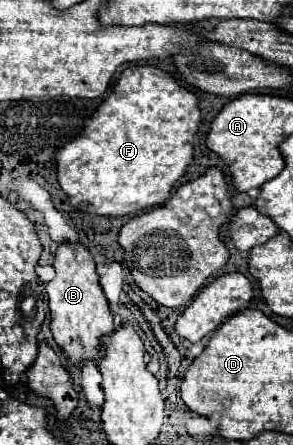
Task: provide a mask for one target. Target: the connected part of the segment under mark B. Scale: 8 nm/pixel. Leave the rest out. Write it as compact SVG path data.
M59 242L55 250L53 268L57 276L47 282L49 310L51 310L51 332L57 346L73 364L99 358L99 338L113 332L113 314L95 272L91 252L81 242Z

